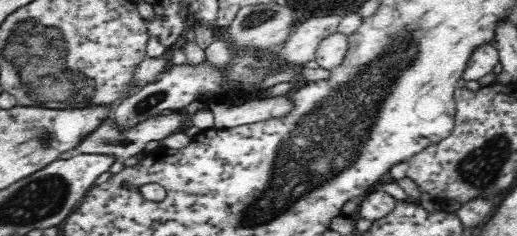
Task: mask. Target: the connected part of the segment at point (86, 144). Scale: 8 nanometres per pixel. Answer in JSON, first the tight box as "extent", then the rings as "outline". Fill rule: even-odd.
{"extent":[76,108,215,161],"outline":[[[204,108],[198,110],[195,114],[186,114],[180,111],[172,111],[169,115],[156,115],[154,117],[146,118],[142,120],[142,123],[135,125],[128,129],[120,129],[115,118],[108,116],[102,120],[101,126],[96,128],[89,136],[86,136],[76,147],[76,152],[80,154],[100,154],[101,156],[114,156],[116,160],[124,161],[131,156],[136,156],[147,151],[154,146],[155,143],[163,140],[169,135],[178,132],[178,124],[184,122],[184,120],[190,120],[194,126],[199,129],[212,129],[215,125],[213,119],[213,112]]]}

